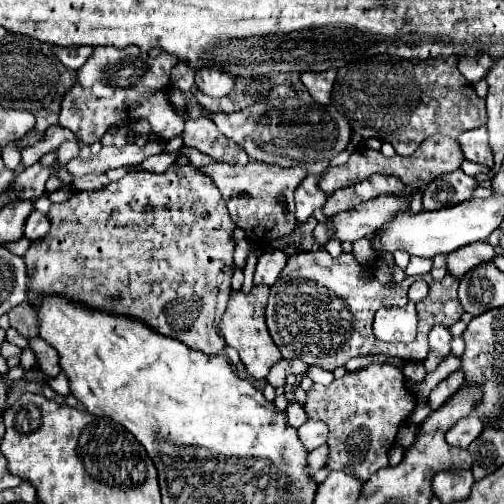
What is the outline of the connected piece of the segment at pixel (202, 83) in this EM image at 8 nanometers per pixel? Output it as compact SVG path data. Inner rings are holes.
M197 68L197 72L195 72L195 84L207 96L221 98L221 96L227 96L231 92L235 82L223 70L217 70L217 68Z

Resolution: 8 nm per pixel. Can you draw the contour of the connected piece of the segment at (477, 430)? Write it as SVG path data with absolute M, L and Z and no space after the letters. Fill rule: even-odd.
M473 412L473 414L469 414L467 418L461 418L457 424L453 424L449 428L447 444L457 446L457 448L467 448L483 432L483 428L485 428L485 424Z

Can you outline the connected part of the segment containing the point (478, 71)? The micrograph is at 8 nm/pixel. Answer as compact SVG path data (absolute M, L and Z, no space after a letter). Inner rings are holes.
M477 56L477 58L461 58L459 60L459 72L471 82L479 82L481 78L485 78L485 74L489 72L489 68L495 62L489 56Z

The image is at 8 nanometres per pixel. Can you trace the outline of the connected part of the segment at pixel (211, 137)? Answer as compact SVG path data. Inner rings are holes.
M185 118L185 132L183 132L183 142L189 148L197 148L209 156L213 156L217 162L227 162L227 164L247 164L249 156L245 150L235 144L233 140L225 138L219 128L209 120L209 118Z

